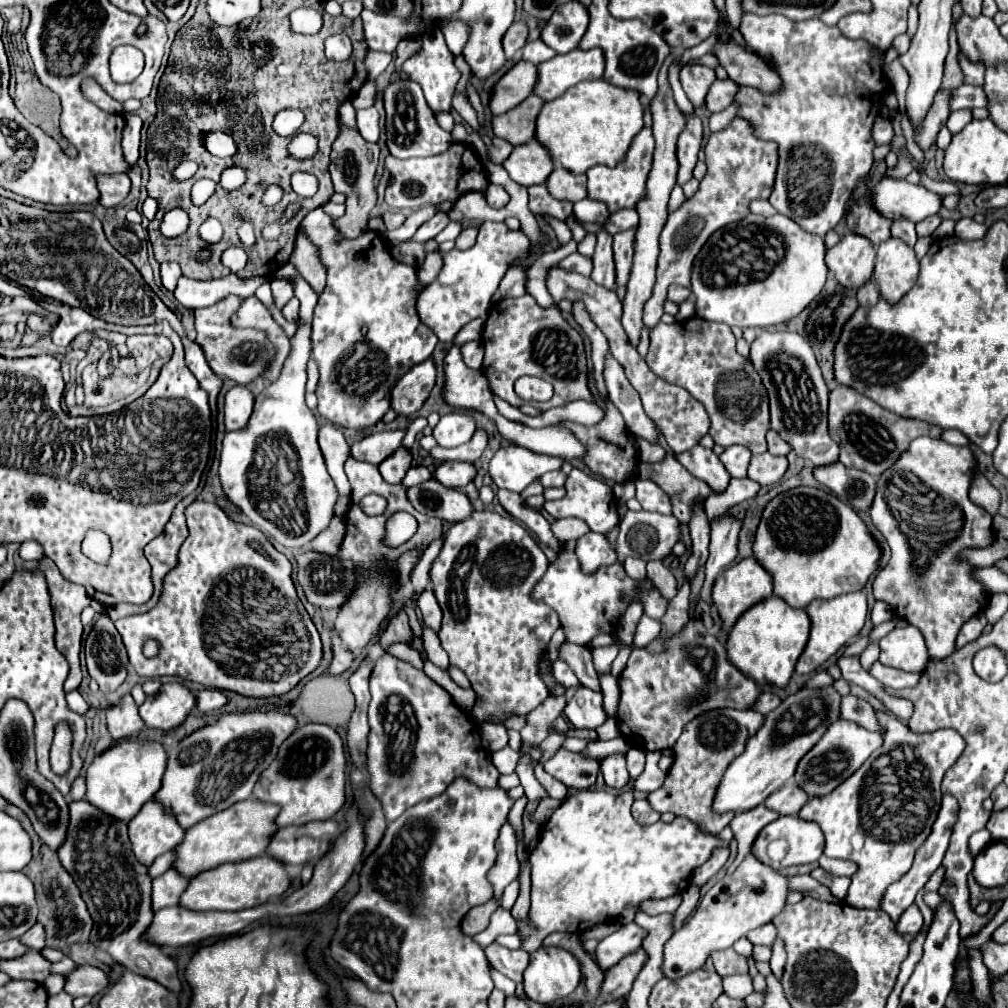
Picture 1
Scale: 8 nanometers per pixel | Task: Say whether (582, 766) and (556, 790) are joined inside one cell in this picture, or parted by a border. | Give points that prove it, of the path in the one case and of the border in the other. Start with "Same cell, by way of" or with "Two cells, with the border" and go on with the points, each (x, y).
Two cells, with the border (543, 765), (545, 771), (549, 773), (549, 775), (552, 775), (553, 777), (555, 777), (555, 779), (558, 779), (562, 784), (565, 784), (570, 791)

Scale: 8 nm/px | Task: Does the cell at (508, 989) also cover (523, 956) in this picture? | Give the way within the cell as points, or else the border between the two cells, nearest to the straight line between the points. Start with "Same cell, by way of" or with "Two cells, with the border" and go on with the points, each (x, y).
Two cells, with the border (490, 964), (491, 967), (493, 967), (493, 969), (497, 969), (499, 973), (502, 973), (504, 976), (509, 977), (509, 979), (512, 979), (516, 984)

